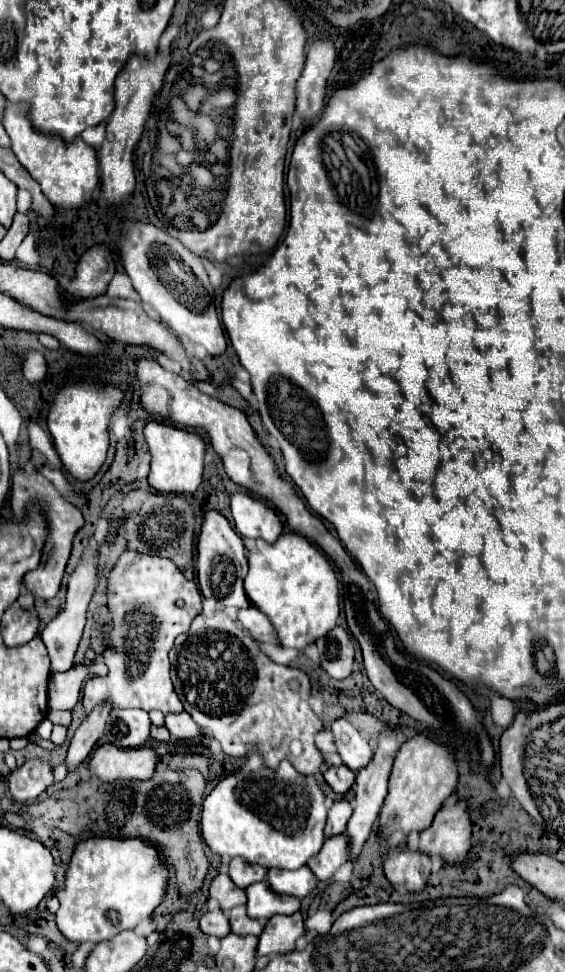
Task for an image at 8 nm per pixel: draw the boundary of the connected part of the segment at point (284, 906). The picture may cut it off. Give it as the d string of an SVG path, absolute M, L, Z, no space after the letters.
M267 880L251 884L247 888L247 898L247 914L251 914L251 918L259 918L261 922L275 914L293 914L301 906L295 896L275 894L271 886L267 886Z

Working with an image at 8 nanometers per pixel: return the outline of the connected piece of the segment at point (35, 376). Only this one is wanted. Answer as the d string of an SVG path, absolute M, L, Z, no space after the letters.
M29 352L27 358L23 360L23 374L31 384L37 384L45 378L47 372L47 364L41 352Z

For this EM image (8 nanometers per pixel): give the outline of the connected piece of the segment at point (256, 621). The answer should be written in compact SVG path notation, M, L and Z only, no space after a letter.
M255 606L239 610L239 622L243 624L243 628L247 628L251 632L251 636L257 642L267 642L267 644L279 646L279 638L275 638L275 628L267 620L267 616L261 610L257 610Z

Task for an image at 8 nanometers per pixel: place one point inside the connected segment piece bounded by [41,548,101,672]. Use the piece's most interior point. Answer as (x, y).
(61, 636)

